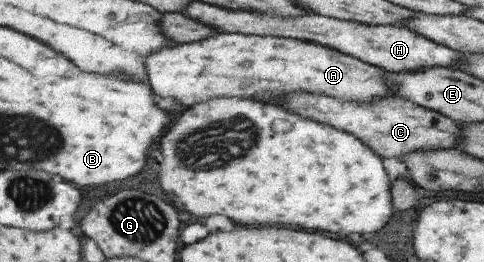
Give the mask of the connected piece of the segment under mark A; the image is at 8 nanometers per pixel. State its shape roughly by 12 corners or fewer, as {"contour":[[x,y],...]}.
{"contour":[[217,33],[153,52],[185,106],[265,92],[369,104],[389,71],[324,45]]}

